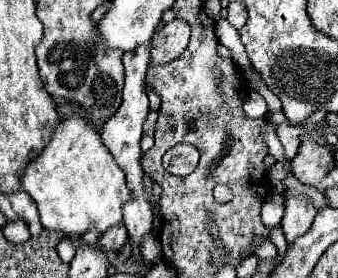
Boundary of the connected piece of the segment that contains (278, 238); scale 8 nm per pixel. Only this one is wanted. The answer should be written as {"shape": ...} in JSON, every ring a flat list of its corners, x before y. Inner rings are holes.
{"shape":[[280,225,272,228,270,232,270,239,275,245,277,245,276,247,278,249,278,256,280,260,283,259,283,256,285,256,287,251,287,242]]}

